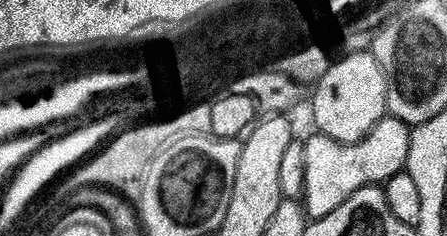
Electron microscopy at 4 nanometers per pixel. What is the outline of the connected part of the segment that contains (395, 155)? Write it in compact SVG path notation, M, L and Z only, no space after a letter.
M387 115L381 117L359 141L337 141L323 133L311 132L311 137L305 138L303 147L304 179L302 197L304 198L307 218L313 219L328 215L328 211L336 211L336 207L340 207L340 203L344 203L344 199L348 199L348 195L352 195L352 191L360 191L360 187L365 185L382 185L390 177L403 172L408 159L410 130L411 126L405 125L400 119Z

